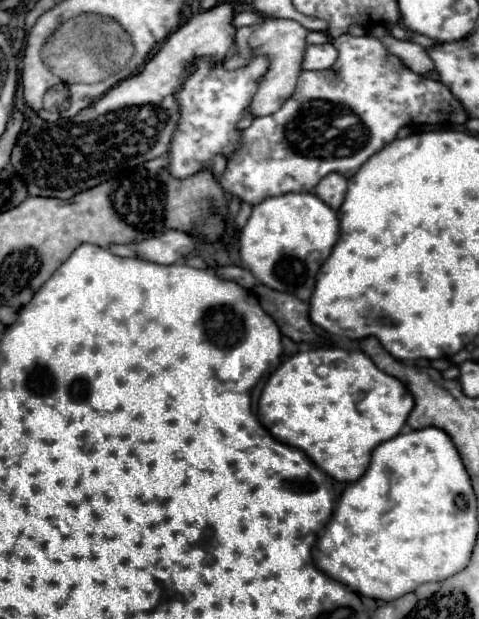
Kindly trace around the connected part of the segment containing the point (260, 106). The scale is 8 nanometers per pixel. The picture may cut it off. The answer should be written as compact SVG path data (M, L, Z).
M264 17L258 25L242 27L242 29L236 31L238 51L234 51L226 59L226 67L242 67L244 59L250 59L250 55L258 55L258 53L264 53L264 55L270 57L270 71L262 79L260 89L258 89L258 93L254 97L254 103L248 109L248 113L252 113L252 115L270 115L270 113L278 111L282 107L282 103L294 93L298 75L302 71L304 53L306 53L306 47L308 47L306 35L308 35L308 29L304 29L298 21L280 19L280 17Z

